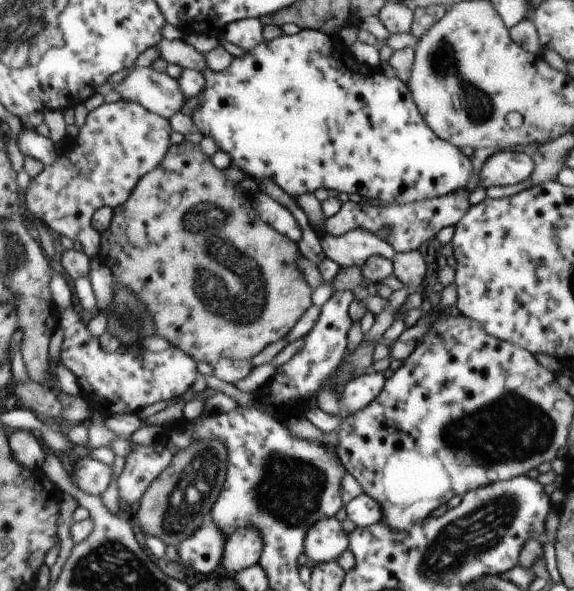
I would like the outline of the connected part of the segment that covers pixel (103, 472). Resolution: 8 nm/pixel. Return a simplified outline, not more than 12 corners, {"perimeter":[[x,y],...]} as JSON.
{"perimeter":[[89,456],[72,479],[86,493],[102,496],[115,467]]}

